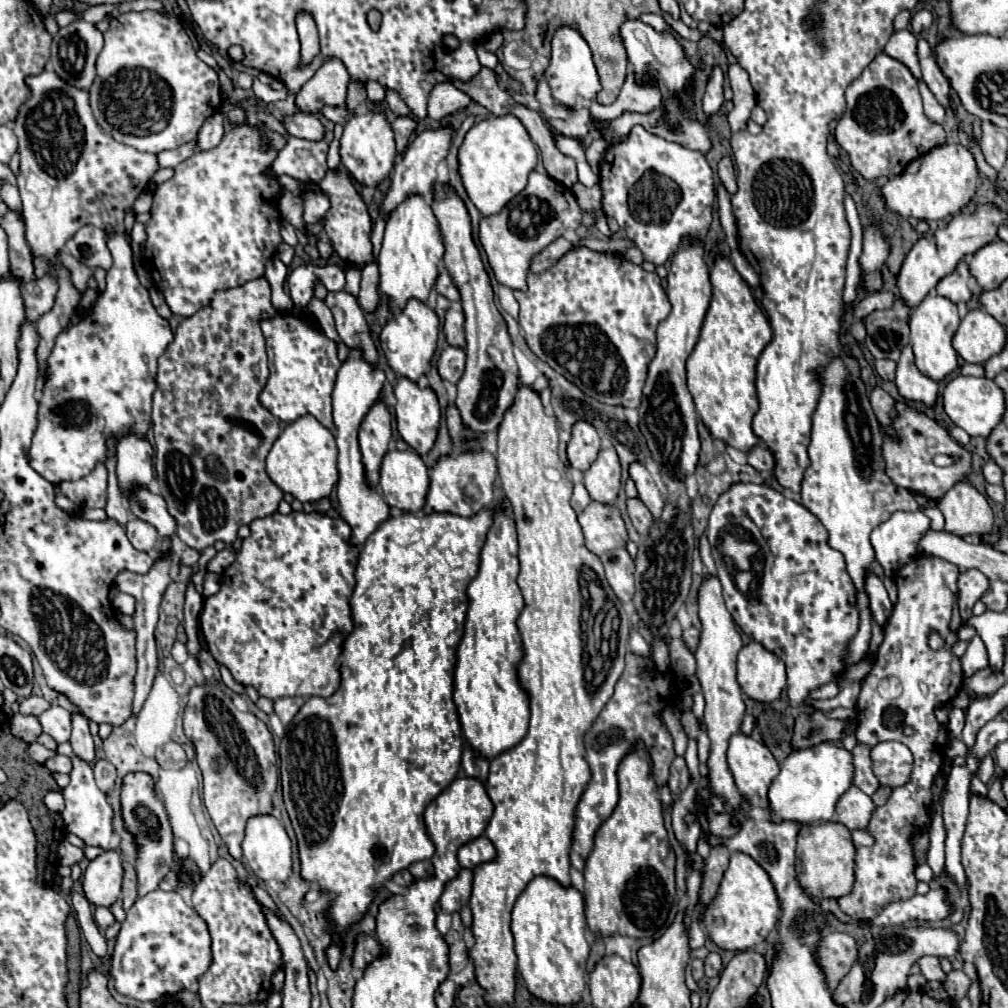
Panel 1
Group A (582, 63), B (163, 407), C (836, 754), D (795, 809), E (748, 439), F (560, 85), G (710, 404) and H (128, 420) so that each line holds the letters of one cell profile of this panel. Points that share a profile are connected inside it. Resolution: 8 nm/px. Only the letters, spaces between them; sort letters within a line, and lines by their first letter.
A F
B
C D
E G
H

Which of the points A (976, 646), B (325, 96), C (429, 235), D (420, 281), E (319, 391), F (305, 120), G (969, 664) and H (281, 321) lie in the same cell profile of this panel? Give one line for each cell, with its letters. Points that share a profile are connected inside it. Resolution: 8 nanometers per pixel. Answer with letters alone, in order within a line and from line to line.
A G
B
C D
E H
F

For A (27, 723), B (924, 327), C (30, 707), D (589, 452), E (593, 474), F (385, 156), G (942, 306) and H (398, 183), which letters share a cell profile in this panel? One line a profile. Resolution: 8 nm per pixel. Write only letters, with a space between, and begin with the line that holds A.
A
B G
C
D
E
F
H

